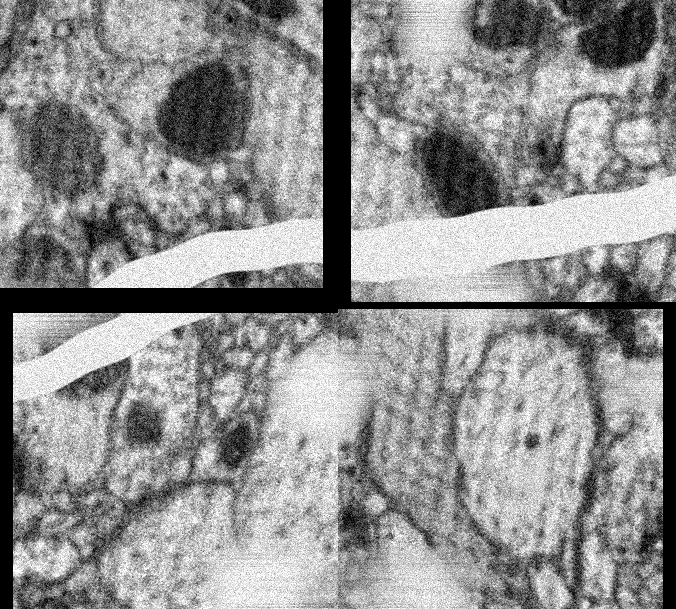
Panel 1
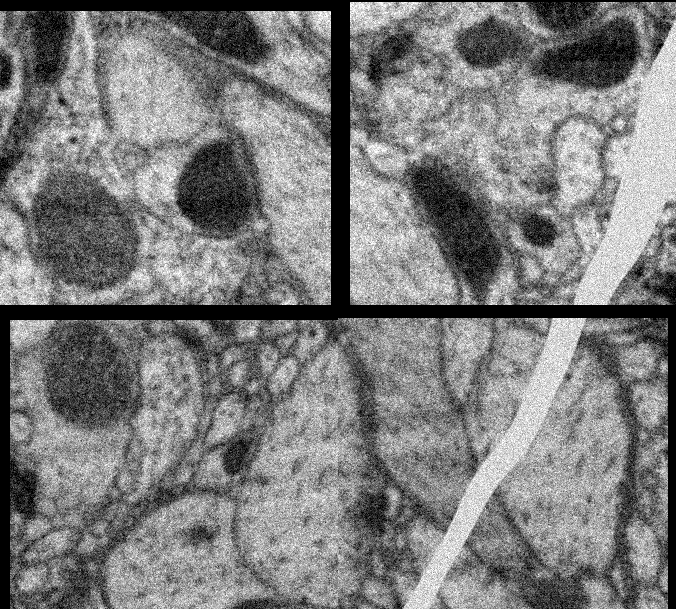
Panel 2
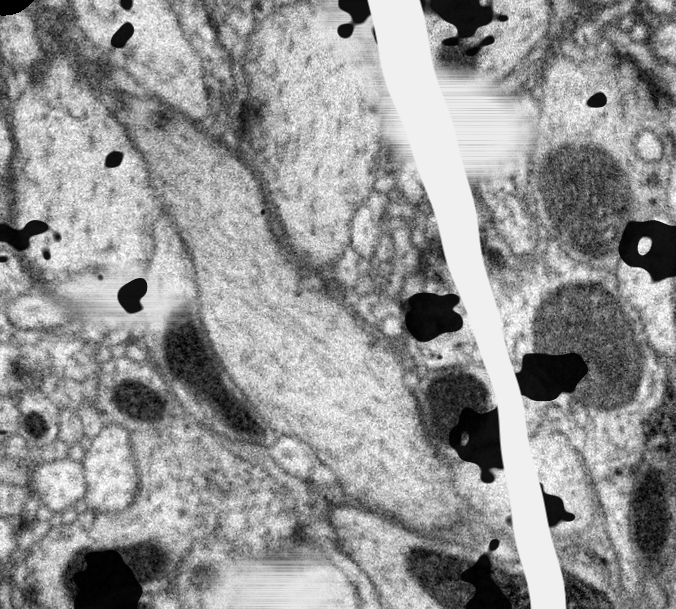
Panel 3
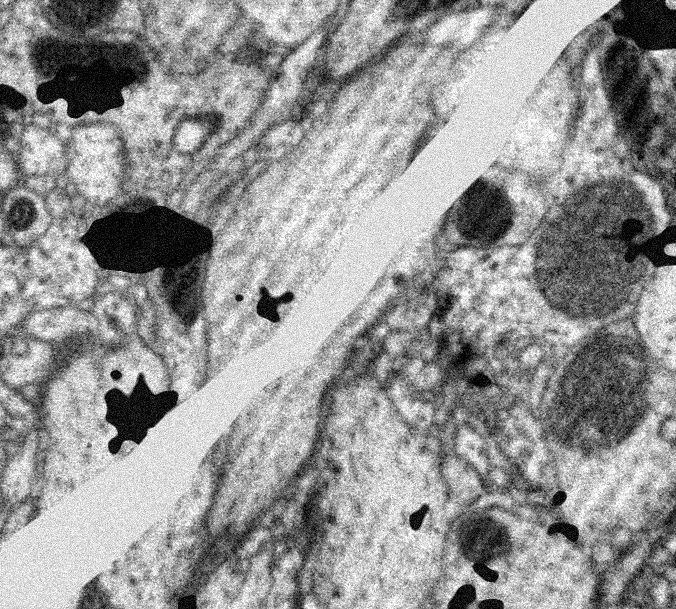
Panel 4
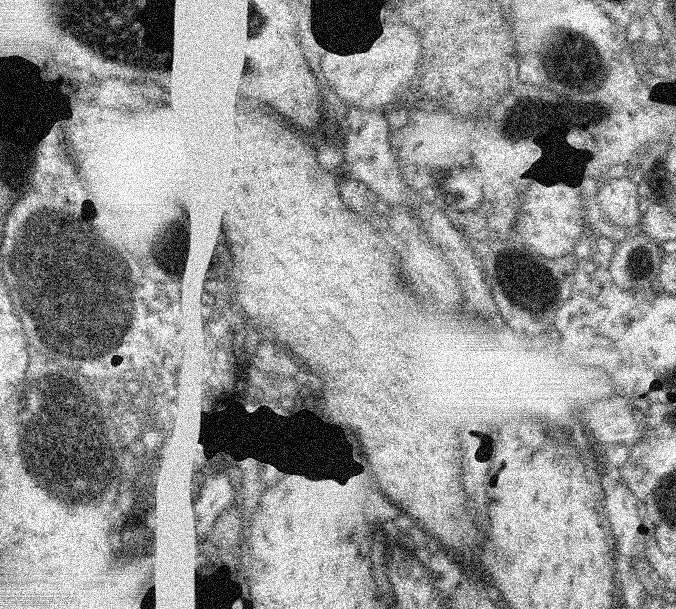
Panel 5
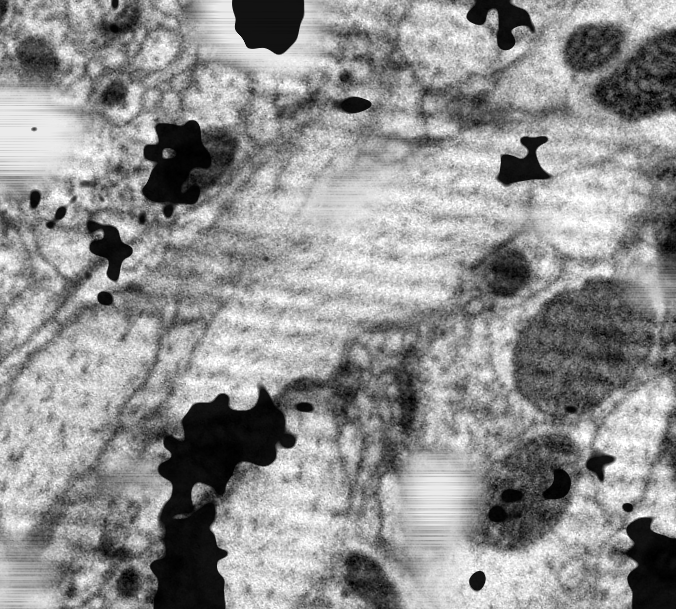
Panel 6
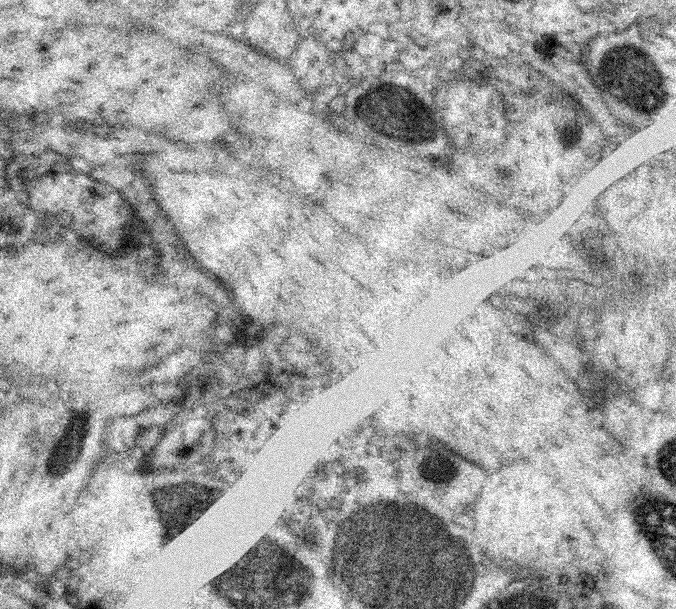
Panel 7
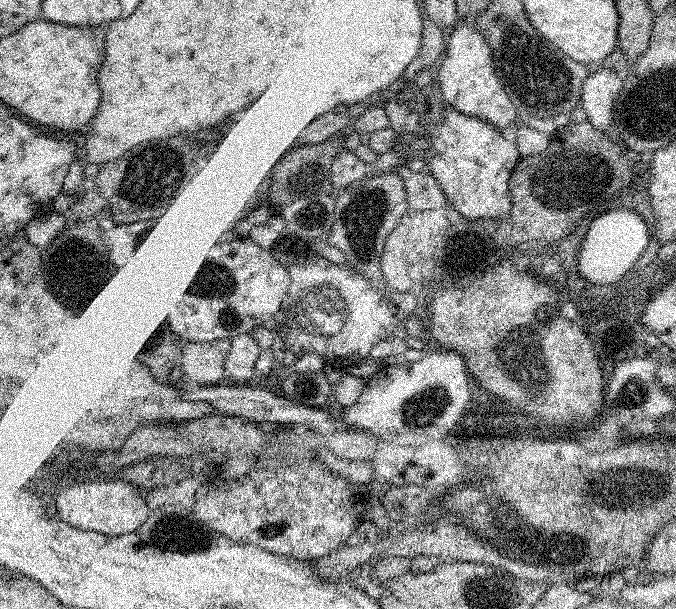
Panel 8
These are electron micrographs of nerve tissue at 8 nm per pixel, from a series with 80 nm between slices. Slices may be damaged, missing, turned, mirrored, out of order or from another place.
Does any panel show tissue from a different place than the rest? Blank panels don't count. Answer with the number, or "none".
8

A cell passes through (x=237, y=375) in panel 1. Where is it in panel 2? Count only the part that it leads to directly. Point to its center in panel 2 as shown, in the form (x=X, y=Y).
(x=229, y=408)

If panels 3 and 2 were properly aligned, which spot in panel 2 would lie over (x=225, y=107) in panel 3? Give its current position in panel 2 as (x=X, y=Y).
(x=389, y=524)

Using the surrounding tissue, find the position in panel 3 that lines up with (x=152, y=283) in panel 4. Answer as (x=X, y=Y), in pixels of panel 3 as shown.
(x=158, y=338)

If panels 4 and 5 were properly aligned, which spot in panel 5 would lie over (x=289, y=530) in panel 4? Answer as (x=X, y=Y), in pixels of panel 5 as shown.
(x=413, y=562)

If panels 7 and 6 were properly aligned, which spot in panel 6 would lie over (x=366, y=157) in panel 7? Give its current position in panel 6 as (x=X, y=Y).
(x=230, y=215)

